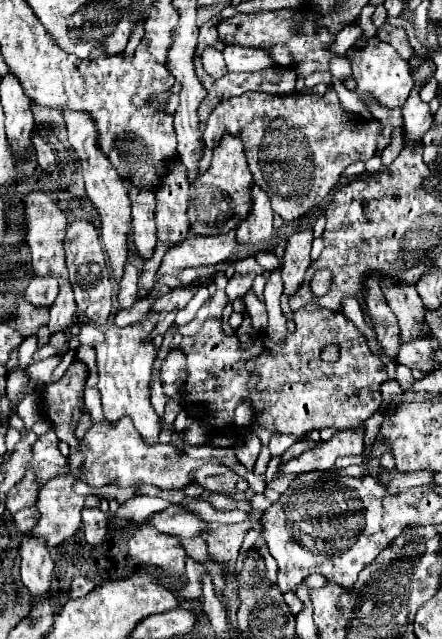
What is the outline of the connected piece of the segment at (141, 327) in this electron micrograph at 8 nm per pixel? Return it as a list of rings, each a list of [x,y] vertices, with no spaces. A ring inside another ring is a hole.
[[[146,315],[140,323],[134,323],[130,327],[108,327],[106,341],[96,345],[96,363],[98,363],[98,389],[102,395],[102,407],[104,407],[104,419],[114,425],[122,417],[130,417],[134,421],[134,427],[144,437],[146,445],[158,443],[160,435],[160,417],[156,415],[154,407],[150,405],[150,371],[154,365],[154,345],[146,343],[148,335],[156,327],[156,315]]]

